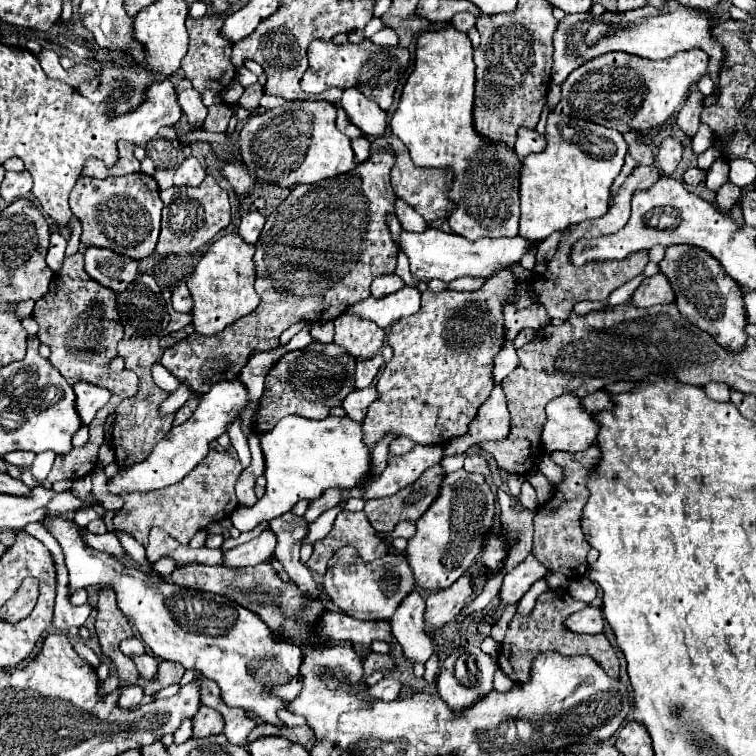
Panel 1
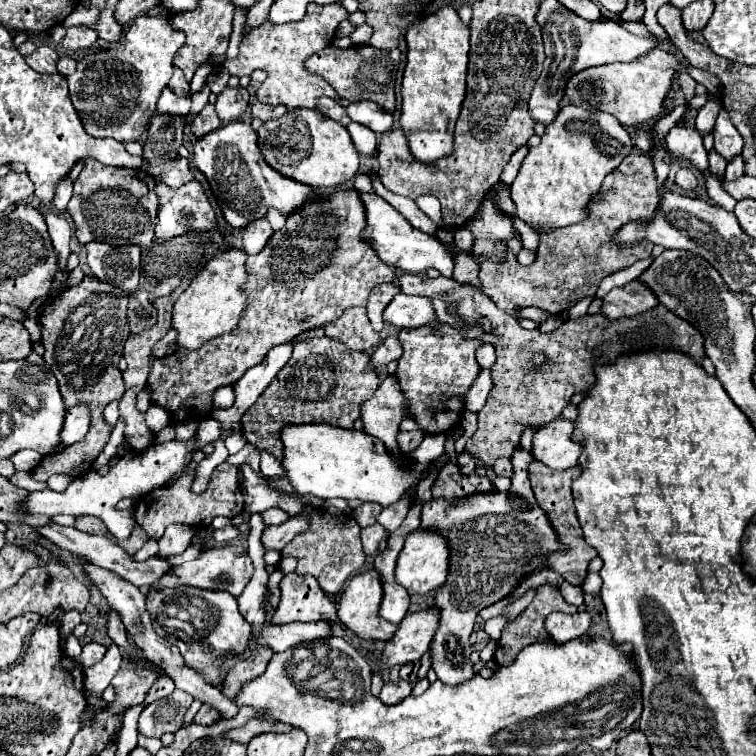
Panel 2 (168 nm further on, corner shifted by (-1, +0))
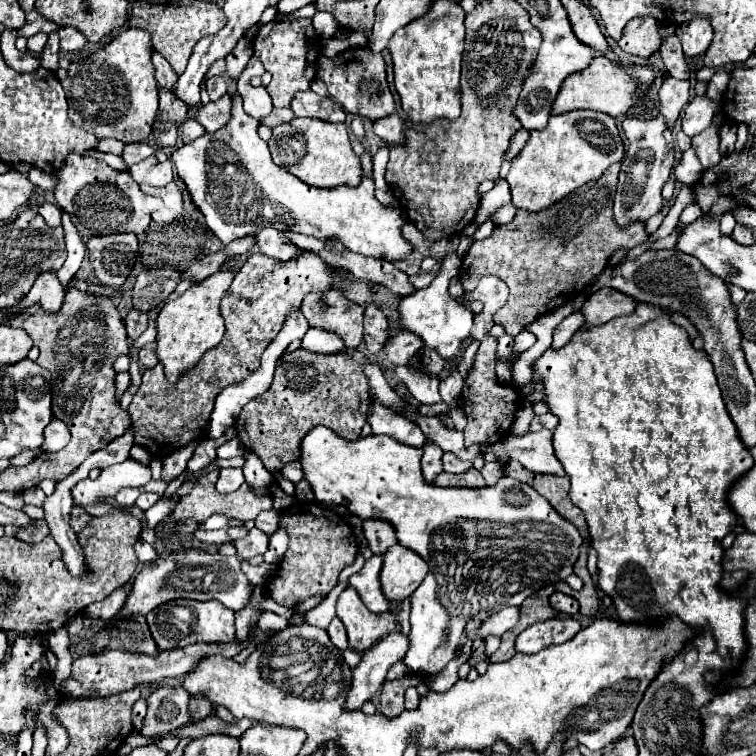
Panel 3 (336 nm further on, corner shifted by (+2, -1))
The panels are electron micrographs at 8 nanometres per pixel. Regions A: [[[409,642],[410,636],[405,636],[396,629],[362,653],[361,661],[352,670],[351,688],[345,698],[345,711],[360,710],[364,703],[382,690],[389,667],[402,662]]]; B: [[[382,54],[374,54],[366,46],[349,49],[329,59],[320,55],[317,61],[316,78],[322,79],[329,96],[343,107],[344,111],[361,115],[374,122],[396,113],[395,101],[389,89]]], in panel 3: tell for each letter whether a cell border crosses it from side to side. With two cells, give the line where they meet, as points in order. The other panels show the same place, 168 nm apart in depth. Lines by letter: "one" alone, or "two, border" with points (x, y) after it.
A: one
B: one

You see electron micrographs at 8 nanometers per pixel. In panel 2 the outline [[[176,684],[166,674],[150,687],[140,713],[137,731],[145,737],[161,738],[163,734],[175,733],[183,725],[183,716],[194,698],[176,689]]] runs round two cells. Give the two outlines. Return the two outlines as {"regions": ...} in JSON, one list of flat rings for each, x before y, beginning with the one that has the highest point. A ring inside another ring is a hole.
{"regions":[[[162,673,160,678,156,680,156,682,150,687,146,698,144,698,144,702,142,702,143,708,152,704,152,702,159,700,160,698,166,698,176,689,176,684,174,684,173,680,166,674]],[[175,689,166,698,160,698,152,702,152,704,148,704,140,713,139,723,137,725,138,734,145,737,161,738,167,732,175,733,183,725,184,713,186,713,192,702,194,702,194,698,190,694,180,689]]]}

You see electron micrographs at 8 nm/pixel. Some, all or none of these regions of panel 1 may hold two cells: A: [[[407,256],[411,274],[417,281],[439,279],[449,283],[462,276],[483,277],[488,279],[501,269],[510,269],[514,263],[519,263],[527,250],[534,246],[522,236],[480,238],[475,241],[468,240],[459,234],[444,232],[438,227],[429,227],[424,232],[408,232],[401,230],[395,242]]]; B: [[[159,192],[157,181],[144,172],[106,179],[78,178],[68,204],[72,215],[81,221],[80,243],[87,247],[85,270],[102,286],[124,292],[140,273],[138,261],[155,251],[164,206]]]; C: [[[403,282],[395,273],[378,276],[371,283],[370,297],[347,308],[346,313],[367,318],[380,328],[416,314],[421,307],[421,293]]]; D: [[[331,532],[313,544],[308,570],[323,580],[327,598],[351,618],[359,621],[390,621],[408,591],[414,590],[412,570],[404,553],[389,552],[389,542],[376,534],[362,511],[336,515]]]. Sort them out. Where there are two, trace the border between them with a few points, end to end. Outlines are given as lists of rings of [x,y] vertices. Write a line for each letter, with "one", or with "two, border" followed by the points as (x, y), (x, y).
A: one
B: two, border (87, 247), (105, 247), (133, 257), (137, 261)
C: two, border (405, 286), (382, 297), (370, 297)
D: two, border (389, 553), (372, 561), (365, 561), (351, 545), (345, 545), (329, 559), (322, 578)

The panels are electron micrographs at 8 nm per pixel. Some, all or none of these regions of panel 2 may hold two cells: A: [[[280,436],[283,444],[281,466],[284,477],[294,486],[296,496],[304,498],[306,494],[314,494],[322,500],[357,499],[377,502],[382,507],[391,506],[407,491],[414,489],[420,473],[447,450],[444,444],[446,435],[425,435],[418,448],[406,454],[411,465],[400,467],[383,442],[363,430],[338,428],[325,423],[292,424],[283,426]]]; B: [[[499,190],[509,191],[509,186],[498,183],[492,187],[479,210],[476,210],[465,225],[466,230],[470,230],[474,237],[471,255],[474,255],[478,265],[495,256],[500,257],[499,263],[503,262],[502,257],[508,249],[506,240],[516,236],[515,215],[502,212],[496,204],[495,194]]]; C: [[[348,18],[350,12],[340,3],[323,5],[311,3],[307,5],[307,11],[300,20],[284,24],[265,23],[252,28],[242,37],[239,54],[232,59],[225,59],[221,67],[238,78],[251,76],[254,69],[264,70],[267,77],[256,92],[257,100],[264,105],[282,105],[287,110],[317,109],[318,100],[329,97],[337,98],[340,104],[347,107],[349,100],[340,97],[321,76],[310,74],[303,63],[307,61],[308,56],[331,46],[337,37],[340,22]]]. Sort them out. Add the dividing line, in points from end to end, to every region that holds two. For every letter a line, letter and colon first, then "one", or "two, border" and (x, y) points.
A: one
B: one
C: one

